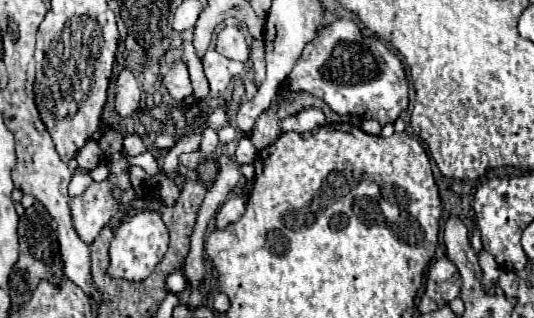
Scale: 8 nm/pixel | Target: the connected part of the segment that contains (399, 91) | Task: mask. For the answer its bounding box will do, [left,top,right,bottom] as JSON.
[288,18,408,126]

